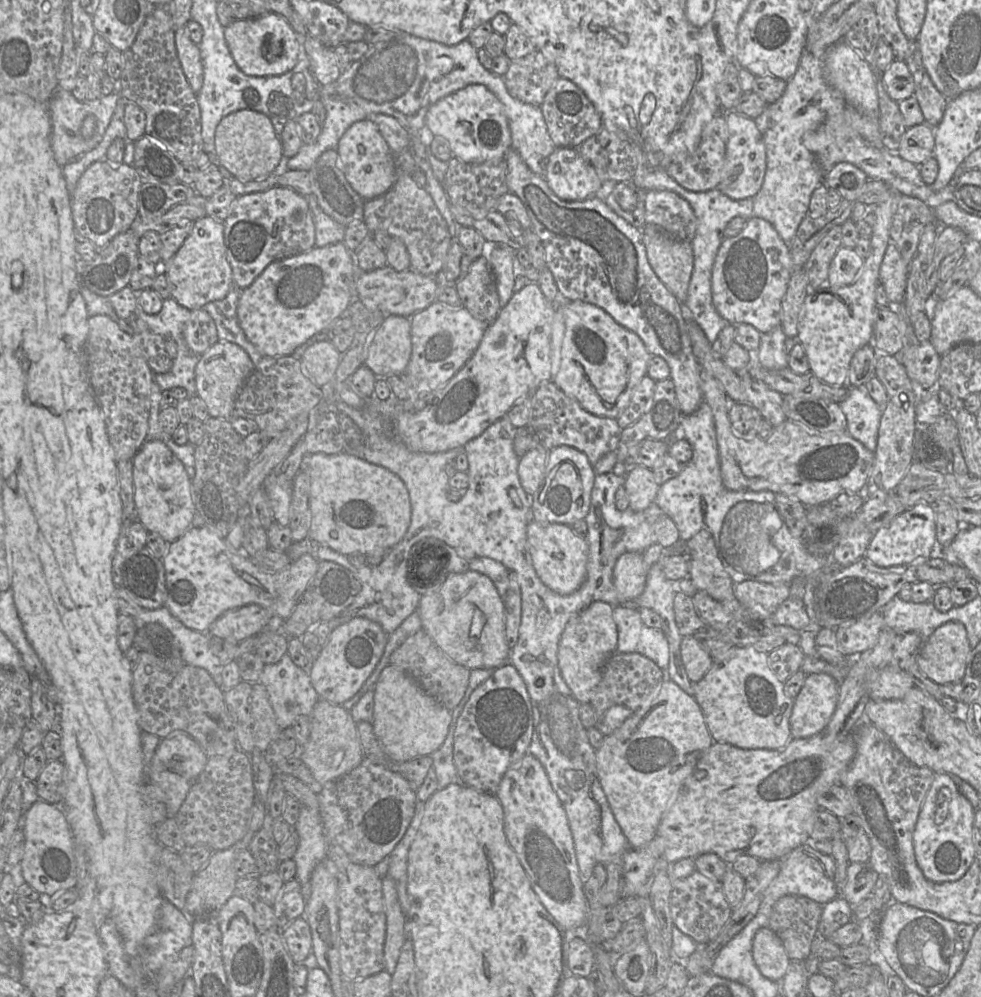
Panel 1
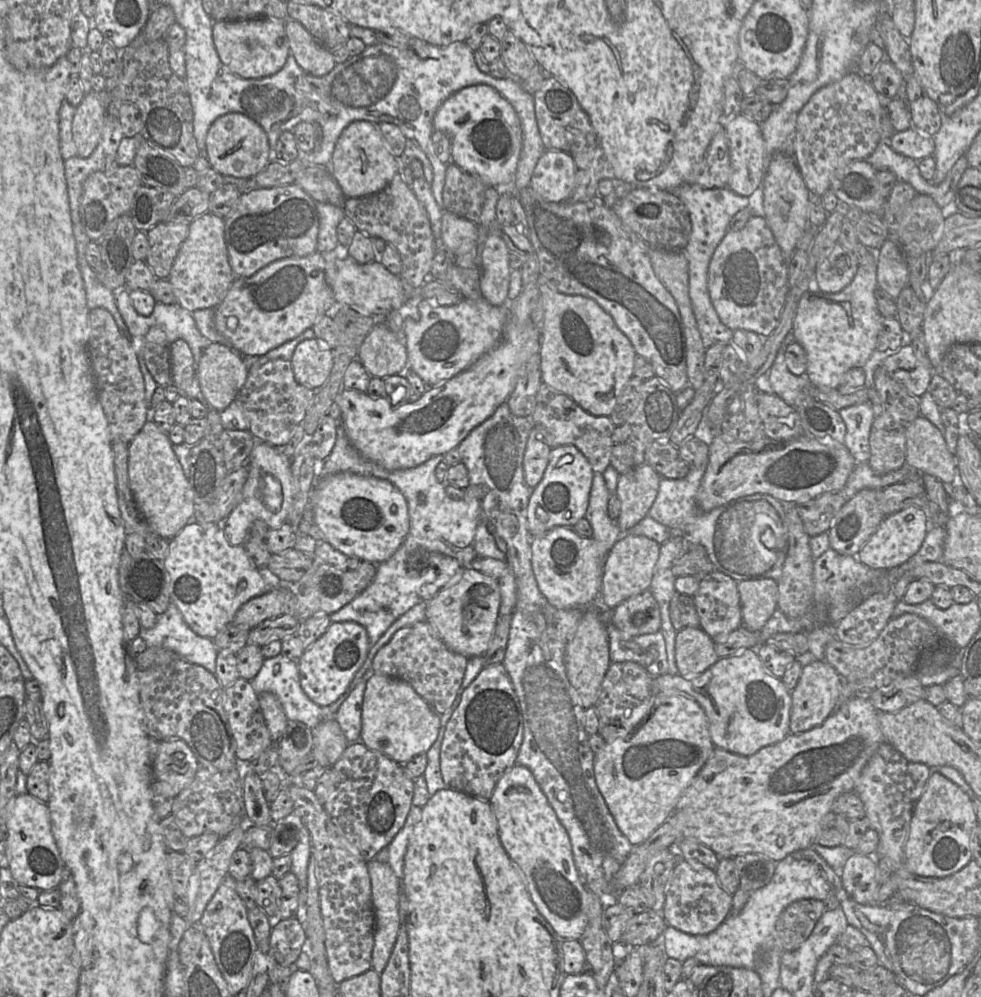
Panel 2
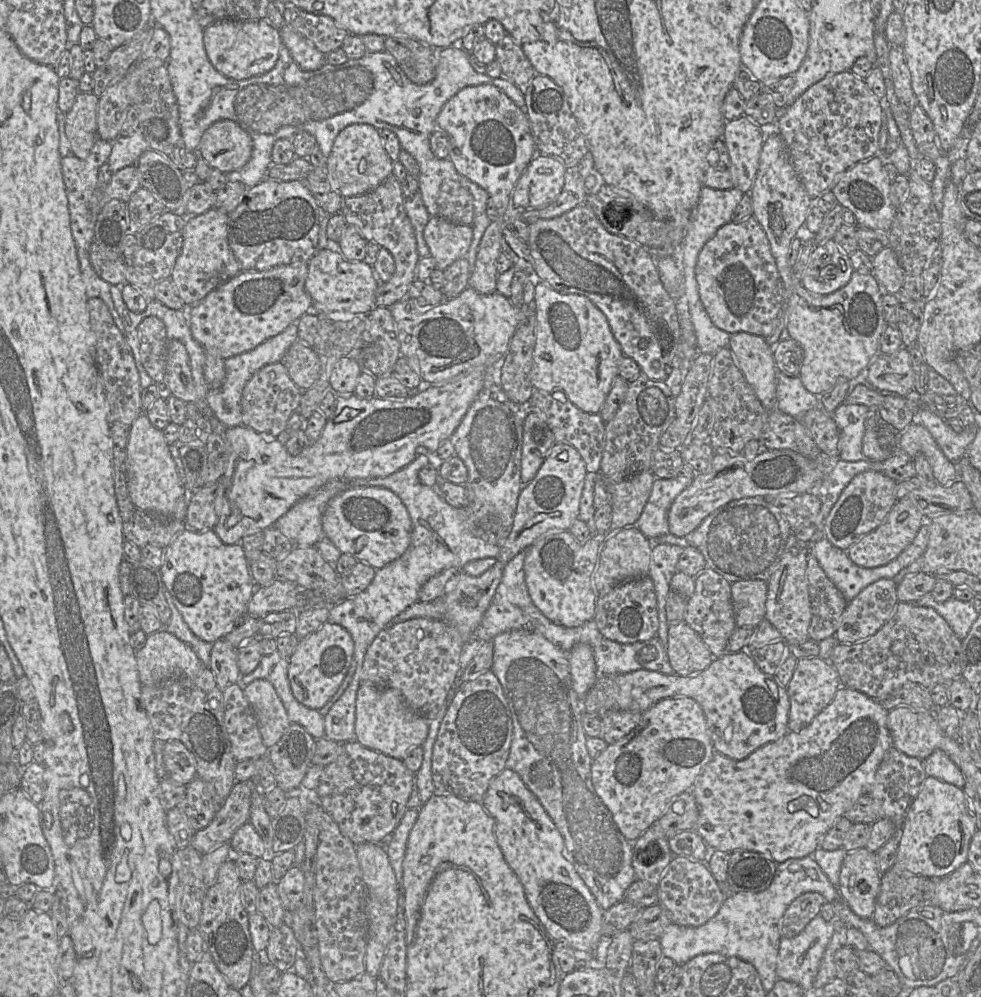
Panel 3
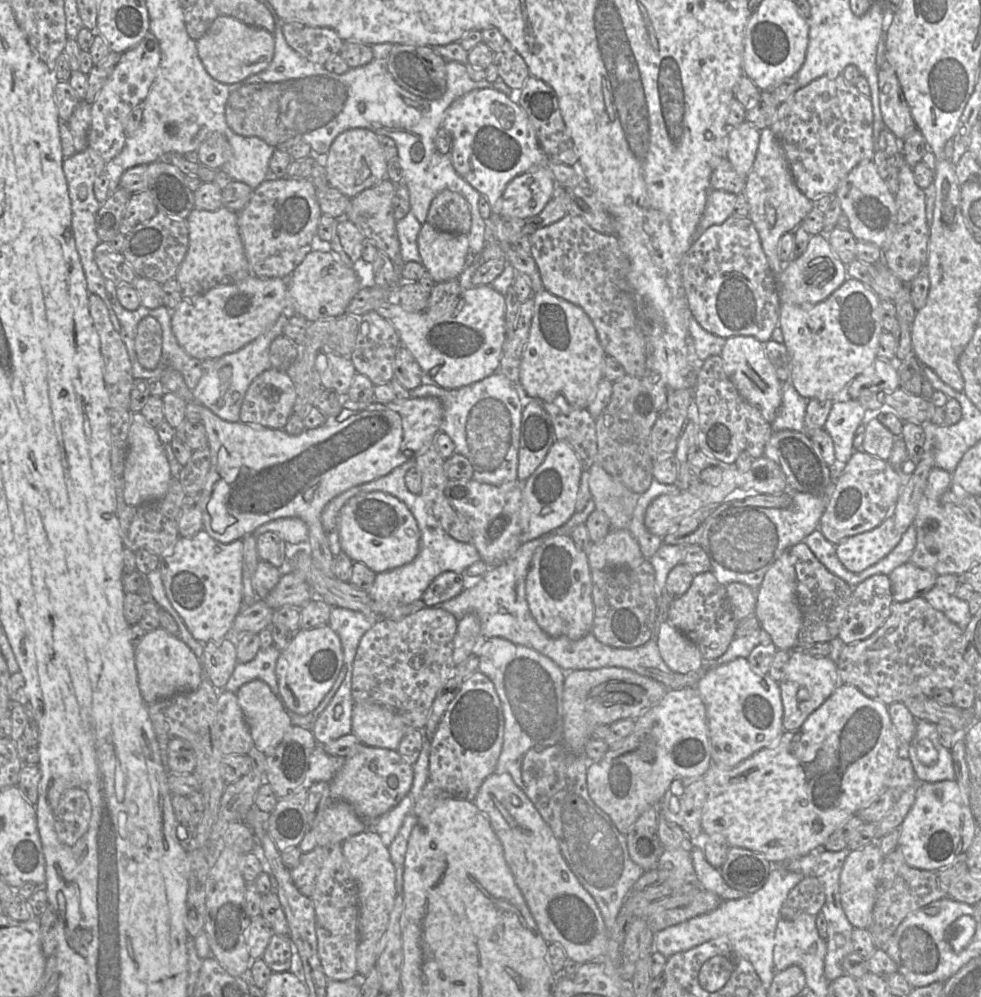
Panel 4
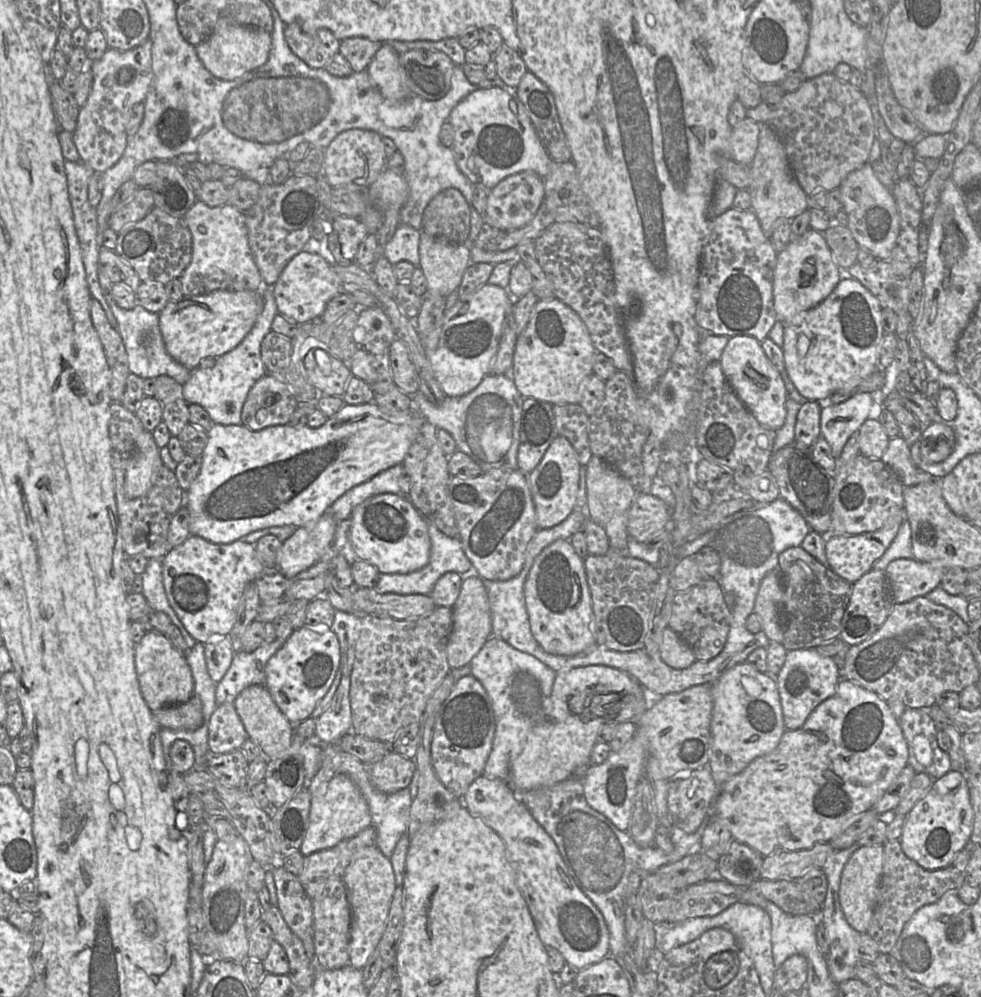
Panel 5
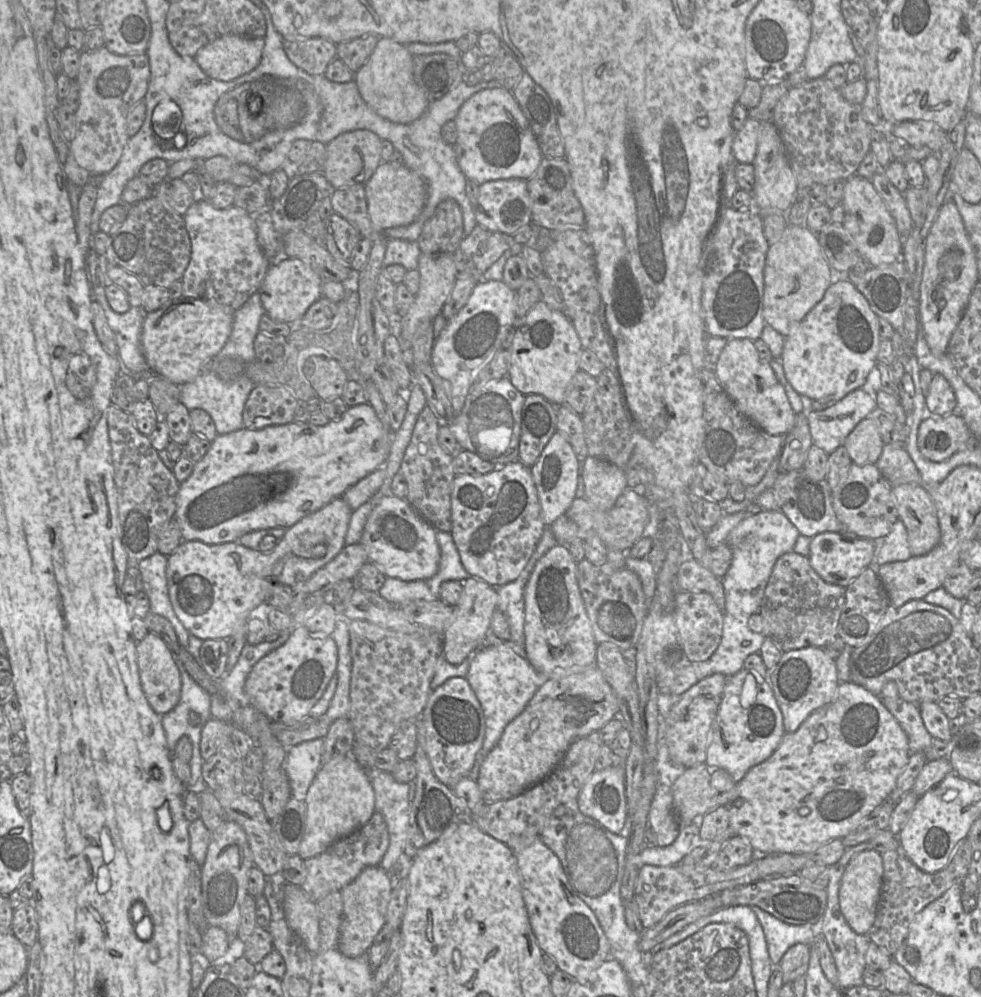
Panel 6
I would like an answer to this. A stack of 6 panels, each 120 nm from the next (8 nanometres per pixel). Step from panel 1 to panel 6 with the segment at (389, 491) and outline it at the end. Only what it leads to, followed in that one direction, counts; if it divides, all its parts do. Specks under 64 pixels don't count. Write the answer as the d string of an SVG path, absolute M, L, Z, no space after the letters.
M394 495L383 496L373 508L365 524L359 542L365 549L368 561L376 565L386 577L403 581L415 581L433 577L440 562L440 549L436 540L435 529L425 521L405 499Z

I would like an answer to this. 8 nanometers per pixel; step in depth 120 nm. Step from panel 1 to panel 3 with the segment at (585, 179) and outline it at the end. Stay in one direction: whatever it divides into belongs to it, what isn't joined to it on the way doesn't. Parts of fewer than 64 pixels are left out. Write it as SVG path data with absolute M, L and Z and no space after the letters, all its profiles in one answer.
M537 153L520 175L512 201L517 209L536 209L552 203L560 194L566 167L559 160Z

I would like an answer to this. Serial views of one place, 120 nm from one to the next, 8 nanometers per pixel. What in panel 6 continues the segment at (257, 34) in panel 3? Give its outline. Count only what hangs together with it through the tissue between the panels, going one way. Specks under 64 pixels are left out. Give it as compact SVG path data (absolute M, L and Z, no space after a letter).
M223 35L199 49L194 59L209 77L231 81L259 64L264 44L264 37Z

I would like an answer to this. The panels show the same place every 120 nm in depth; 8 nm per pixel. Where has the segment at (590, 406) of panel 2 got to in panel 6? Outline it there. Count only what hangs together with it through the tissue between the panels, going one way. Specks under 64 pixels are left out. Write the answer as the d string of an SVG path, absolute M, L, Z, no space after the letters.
M538 301L530 311L516 320L513 329L510 367L507 377L522 394L538 394L555 405L565 405L566 390L579 369L579 358L583 346L569 318L562 312L551 309L543 301Z

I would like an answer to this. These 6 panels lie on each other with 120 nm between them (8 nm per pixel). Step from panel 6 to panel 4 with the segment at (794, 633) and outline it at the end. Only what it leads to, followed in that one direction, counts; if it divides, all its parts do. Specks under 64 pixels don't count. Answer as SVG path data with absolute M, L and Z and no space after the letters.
M804 542L792 546L789 550L790 555L795 557L797 600L802 614L796 649L803 649L818 642L830 642L839 634L853 588L831 573Z

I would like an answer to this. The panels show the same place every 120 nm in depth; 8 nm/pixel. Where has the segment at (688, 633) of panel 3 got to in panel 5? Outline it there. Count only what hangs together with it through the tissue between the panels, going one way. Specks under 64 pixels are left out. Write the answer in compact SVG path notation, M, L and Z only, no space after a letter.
M671 628L663 631L660 645L662 661L674 669L685 669L696 661L691 647Z

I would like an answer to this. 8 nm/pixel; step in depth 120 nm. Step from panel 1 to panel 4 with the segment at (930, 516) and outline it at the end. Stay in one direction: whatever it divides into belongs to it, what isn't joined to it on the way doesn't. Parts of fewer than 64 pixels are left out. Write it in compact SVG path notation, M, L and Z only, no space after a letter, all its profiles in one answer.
M924 451L921 460L916 464L914 472L905 478L897 502L883 522L872 530L845 538L836 545L836 555L847 570L860 573L879 562L897 546L905 531L913 524L930 470L933 467L933 452Z

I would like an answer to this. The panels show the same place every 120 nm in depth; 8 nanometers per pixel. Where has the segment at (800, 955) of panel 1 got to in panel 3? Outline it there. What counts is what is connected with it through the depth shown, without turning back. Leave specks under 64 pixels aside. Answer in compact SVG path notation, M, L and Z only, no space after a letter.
M806 892L795 898L781 918L781 937L793 938L800 934L825 903L818 892Z

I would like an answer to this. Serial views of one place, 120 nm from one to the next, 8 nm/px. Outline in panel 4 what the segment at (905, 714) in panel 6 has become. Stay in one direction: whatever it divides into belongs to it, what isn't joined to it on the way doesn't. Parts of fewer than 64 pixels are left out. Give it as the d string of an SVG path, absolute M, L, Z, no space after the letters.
M917 719L914 737L903 752L922 783L956 778L951 751L940 744L936 725Z

